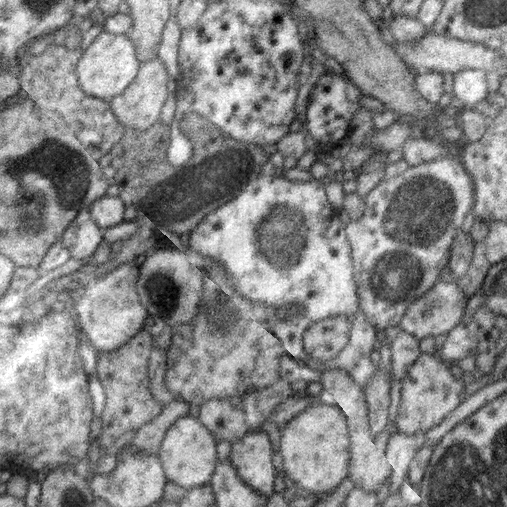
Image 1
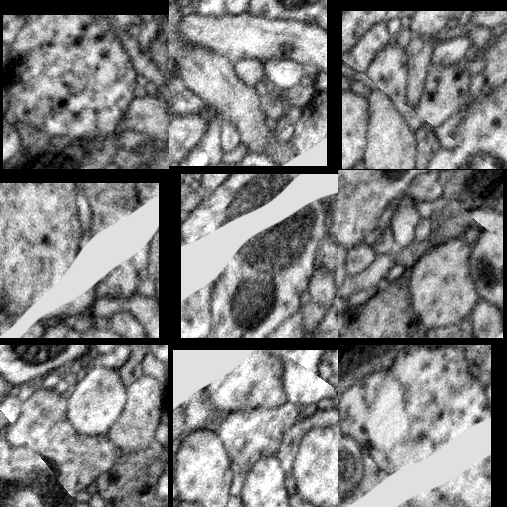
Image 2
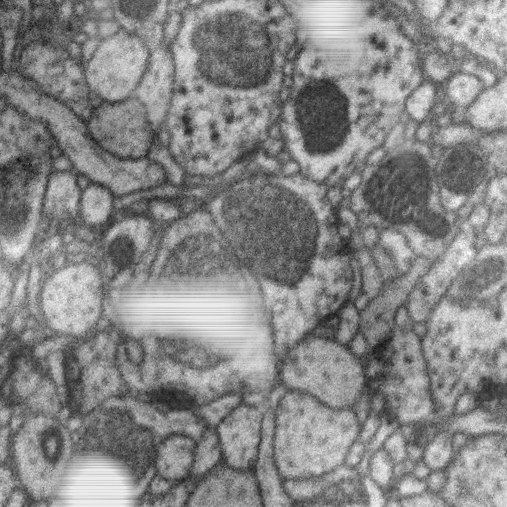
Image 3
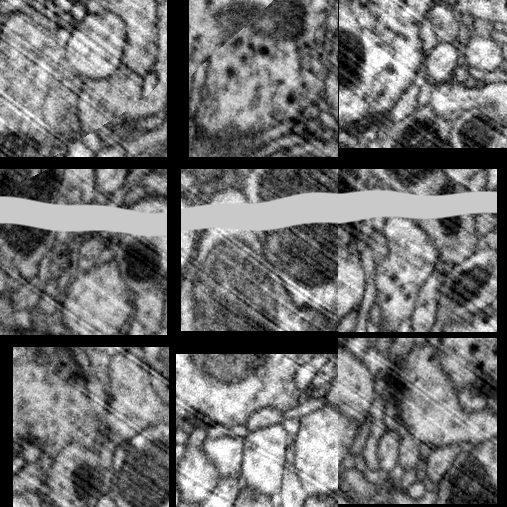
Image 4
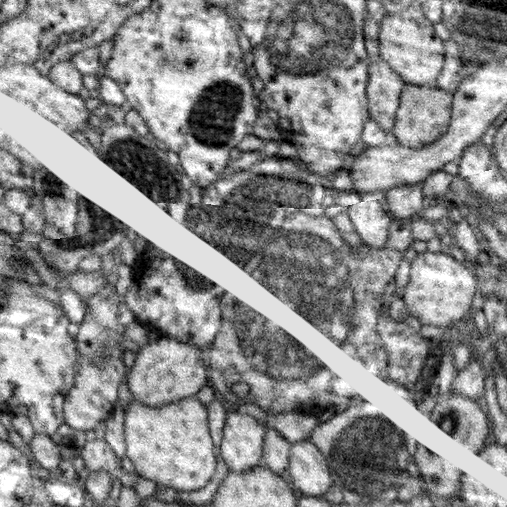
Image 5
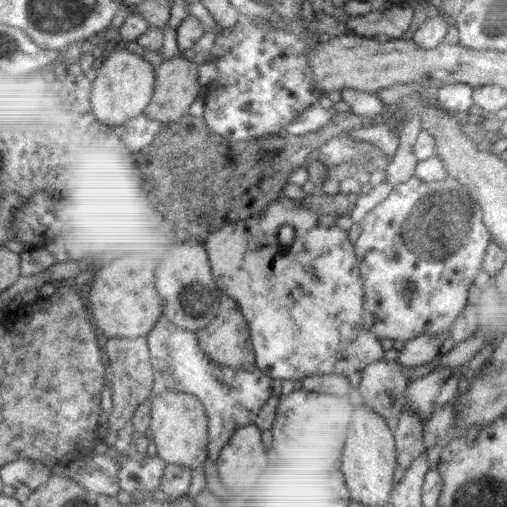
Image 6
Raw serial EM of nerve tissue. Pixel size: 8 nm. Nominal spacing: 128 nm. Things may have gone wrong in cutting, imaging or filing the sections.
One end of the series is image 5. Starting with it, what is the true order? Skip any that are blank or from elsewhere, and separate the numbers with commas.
5, 3, 4, 1, 2, 6

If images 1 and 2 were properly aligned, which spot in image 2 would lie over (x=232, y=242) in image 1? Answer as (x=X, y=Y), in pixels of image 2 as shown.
(x=377, y=409)

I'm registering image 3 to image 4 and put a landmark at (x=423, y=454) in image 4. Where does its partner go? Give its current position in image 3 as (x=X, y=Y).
(x=417, y=451)

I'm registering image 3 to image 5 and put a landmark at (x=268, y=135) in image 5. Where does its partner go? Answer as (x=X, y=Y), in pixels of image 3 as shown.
(x=262, y=146)

